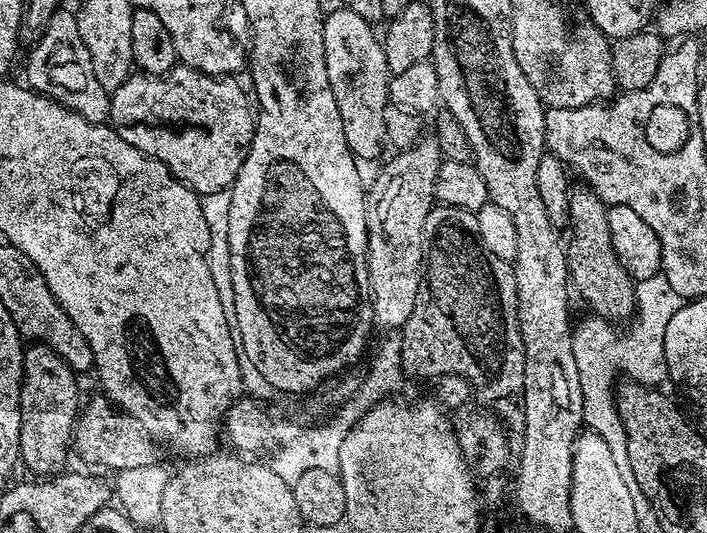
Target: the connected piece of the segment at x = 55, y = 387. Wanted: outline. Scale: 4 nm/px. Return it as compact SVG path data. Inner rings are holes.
M29 343L24 350L24 381L20 387L20 455L21 465L29 468L36 478L59 476L65 471L70 456L70 443L73 441L76 422L82 411L82 393L77 373L50 346Z

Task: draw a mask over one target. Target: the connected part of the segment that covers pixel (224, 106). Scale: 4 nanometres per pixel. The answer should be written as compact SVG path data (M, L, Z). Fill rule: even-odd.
M183 66L171 68L165 76L133 74L126 82L122 82L122 86L118 86L116 92L111 93L111 127L122 139L130 142L130 146L166 165L197 196L231 188L238 178L238 170L242 170L242 162L246 162L246 154L256 133L257 118L249 93L247 96L243 86L236 80L239 79L207 76L205 72Z

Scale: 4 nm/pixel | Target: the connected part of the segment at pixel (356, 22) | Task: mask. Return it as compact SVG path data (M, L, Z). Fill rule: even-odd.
M337 6L324 17L324 53L326 54L326 74L330 78L330 90L334 90L334 102L338 102L338 114L342 114L342 130L346 134L346 142L357 161L372 160L383 148L386 148L384 138L384 111L389 108L388 82L390 73L384 45L378 32L362 14L354 14L354 10Z

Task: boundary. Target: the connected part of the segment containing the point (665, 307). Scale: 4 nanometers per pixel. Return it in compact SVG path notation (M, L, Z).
M662 272L652 275L648 279L637 281L636 284L636 312L633 320L623 331L624 337L628 340L628 368L616 368L616 376L623 376L633 383L643 384L645 387L660 386L660 383L669 381L668 367L664 362L665 334L667 323L680 305L679 297L669 286L669 280Z

